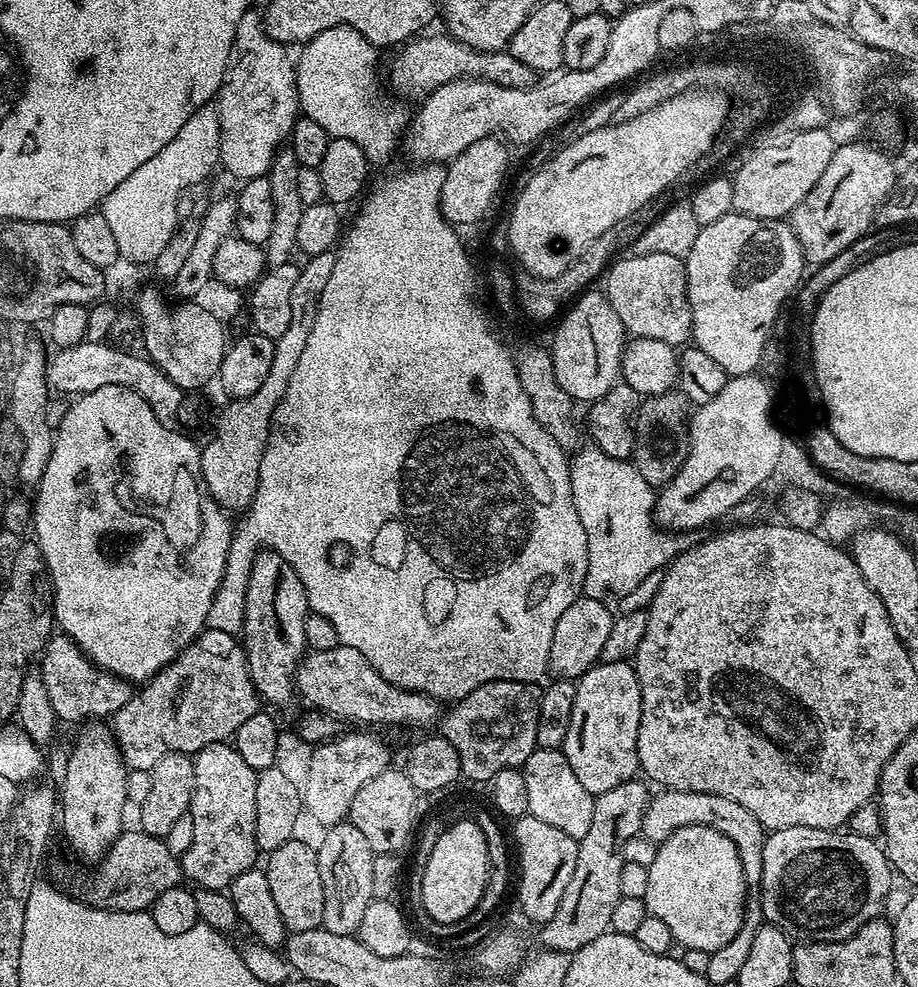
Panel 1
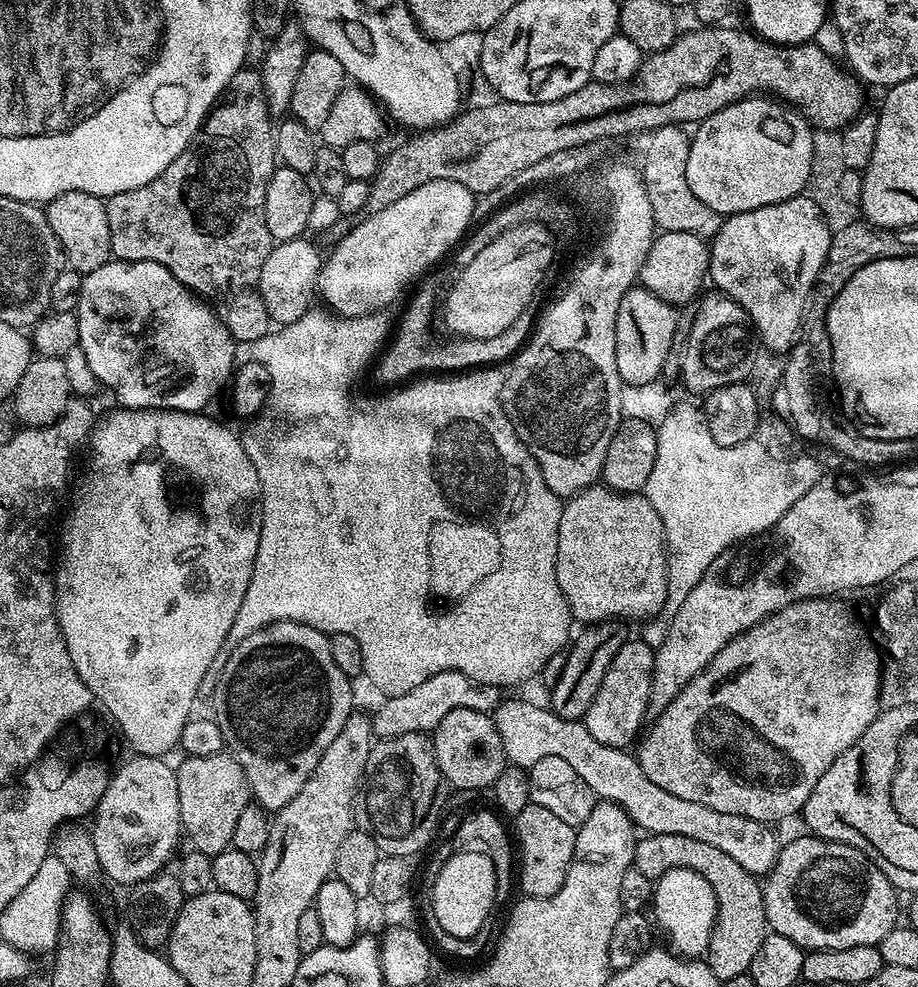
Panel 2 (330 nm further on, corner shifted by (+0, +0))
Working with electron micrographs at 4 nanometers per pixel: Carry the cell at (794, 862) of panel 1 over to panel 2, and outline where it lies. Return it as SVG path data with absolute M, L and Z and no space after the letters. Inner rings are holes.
M803 834L797 840L785 843L781 847L774 866L763 881L764 913L769 929L775 935L790 938L798 947L805 950L830 950L846 946L879 945L880 940L891 934L897 927L896 896L897 889L854 846L846 846L829 840L819 840L811 834Z

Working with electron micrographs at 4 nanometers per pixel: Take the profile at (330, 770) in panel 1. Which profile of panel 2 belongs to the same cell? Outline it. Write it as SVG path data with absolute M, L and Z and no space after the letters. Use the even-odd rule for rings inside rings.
M443 672L434 674L434 678L426 678L422 686L414 686L414 690L406 690L406 694L387 697L376 716L371 717L372 730L380 738L415 732L431 734L436 731L438 722L442 722L442 718L454 710L478 710L492 714L501 702L501 689L489 684L478 684L461 672Z

